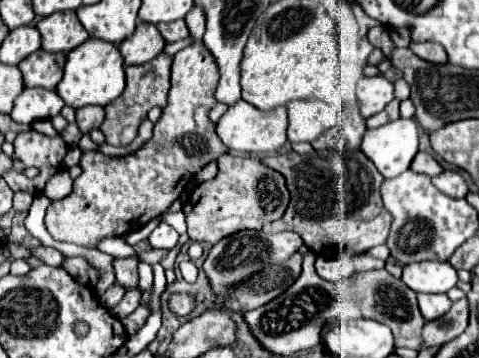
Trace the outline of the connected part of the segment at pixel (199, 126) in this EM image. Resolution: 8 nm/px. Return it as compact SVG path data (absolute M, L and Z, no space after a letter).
M192 42L174 54L168 104L154 126L154 136L132 156L110 158L100 150L84 150L82 174L74 180L70 196L56 200L46 210L46 230L54 240L96 246L102 238L124 236L162 216L180 198L188 182L206 164L228 152L208 118L218 86L218 66L202 42Z

